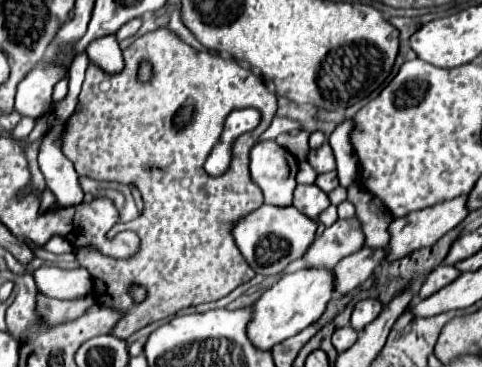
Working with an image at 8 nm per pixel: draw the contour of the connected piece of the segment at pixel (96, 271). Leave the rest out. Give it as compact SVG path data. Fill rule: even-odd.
M159 28L155 32L135 38L135 42L123 50L123 60L125 66L119 74L105 74L99 66L89 64L79 96L81 110L75 114L75 118L69 120L61 142L63 154L73 162L79 176L101 182L129 184L135 186L143 196L143 214L137 220L117 224L107 232L107 238L113 238L117 232L133 230L141 240L137 256L131 256L131 260L119 260L105 256L93 248L75 250L77 262L87 268L93 278L95 302L99 300L101 306L123 312L119 322L113 326L111 336L127 340L139 328L173 316L181 308L219 300L255 276L251 266L241 256L235 238L231 236L231 226L263 204L263 194L259 192L259 188L255 188L255 184L251 184L247 160L249 150L253 148L257 138L269 128L277 112L277 96L267 88L261 76L249 72L249 68L239 66L233 58L197 52L167 28ZM143 60L151 64L153 74L153 78L147 82L141 82L137 76ZM239 108L257 108L261 112L261 122L255 130L237 138L229 170L223 176L209 176L203 170L203 162L207 160L209 152L221 136L221 120L225 118L223 114ZM133 284L147 290L145 300L139 304L131 298Z

